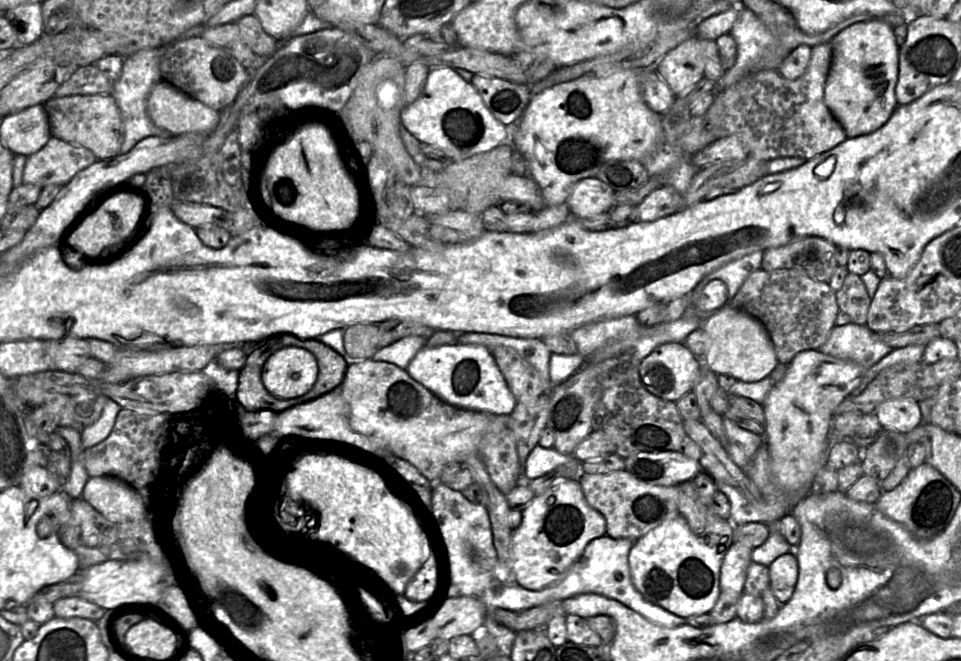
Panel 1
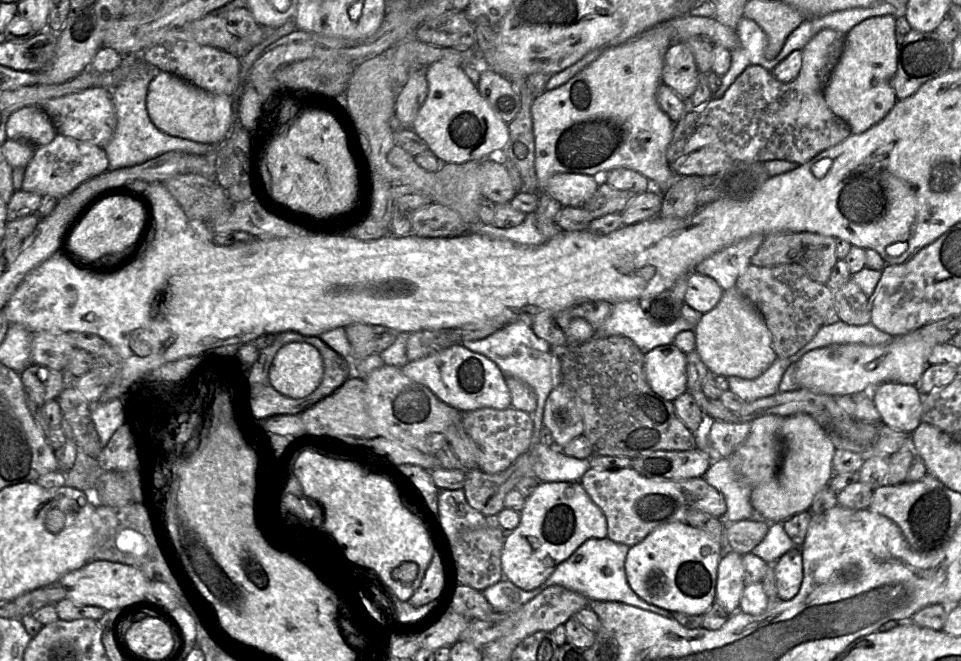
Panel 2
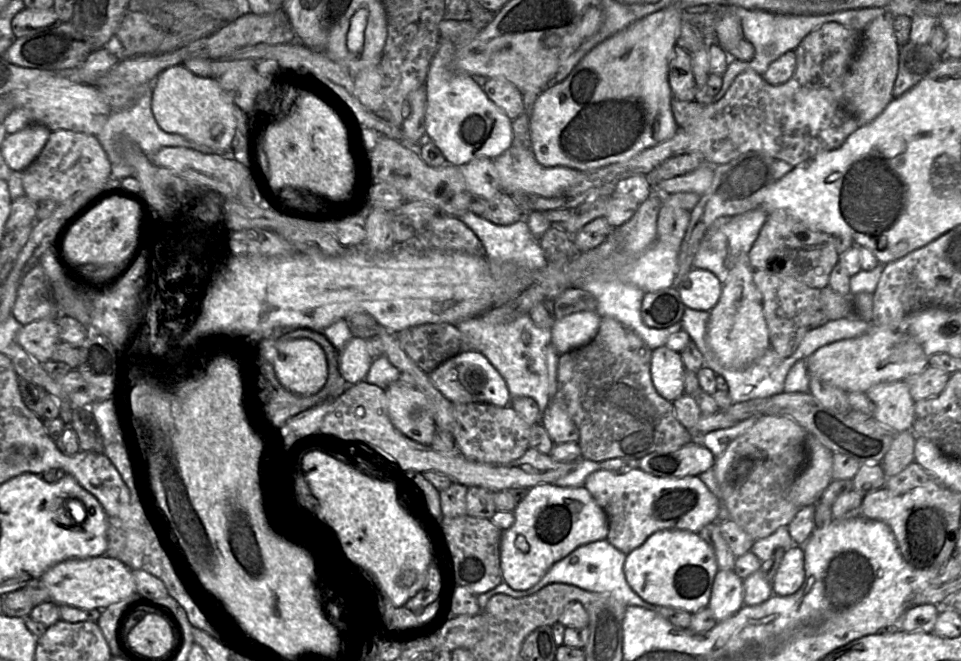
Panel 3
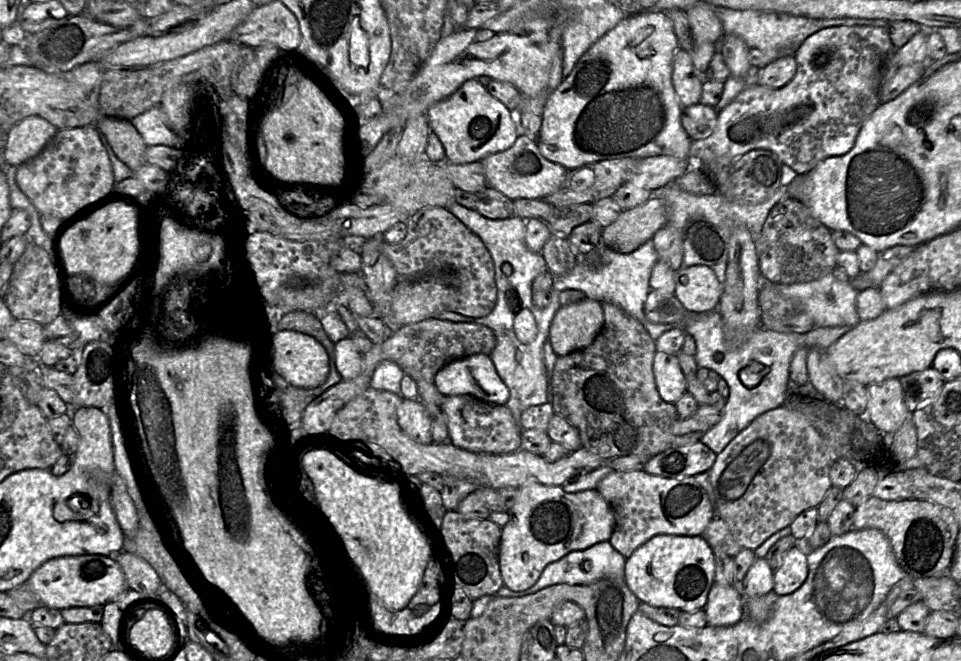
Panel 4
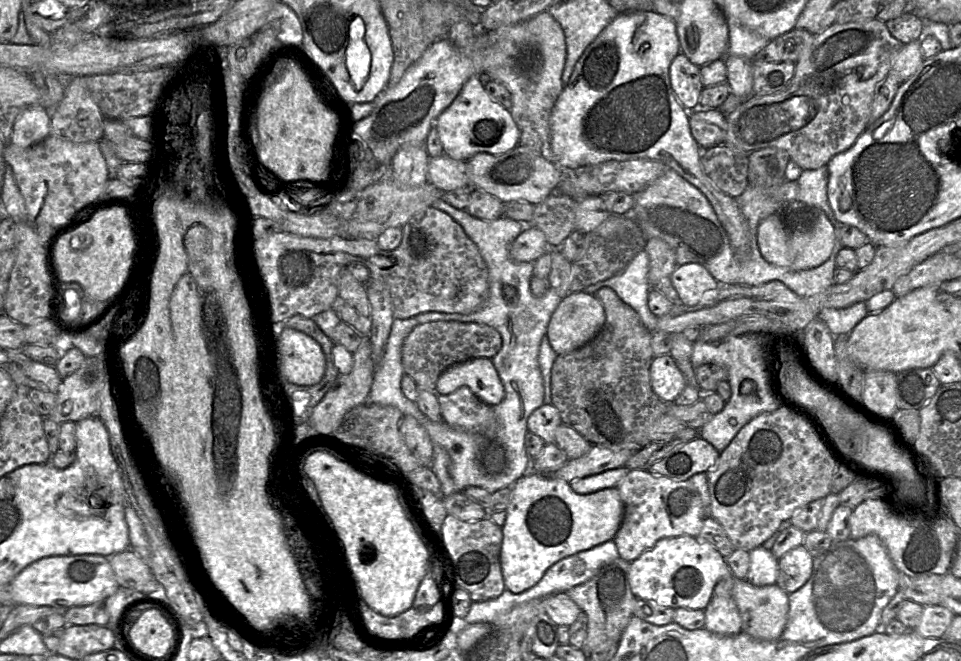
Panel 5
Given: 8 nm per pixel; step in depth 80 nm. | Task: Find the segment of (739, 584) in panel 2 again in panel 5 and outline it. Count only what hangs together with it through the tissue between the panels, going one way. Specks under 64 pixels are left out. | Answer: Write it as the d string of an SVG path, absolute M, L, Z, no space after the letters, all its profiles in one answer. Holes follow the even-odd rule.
M715 596L704 609L704 628L721 636L742 632L742 619L733 598Z

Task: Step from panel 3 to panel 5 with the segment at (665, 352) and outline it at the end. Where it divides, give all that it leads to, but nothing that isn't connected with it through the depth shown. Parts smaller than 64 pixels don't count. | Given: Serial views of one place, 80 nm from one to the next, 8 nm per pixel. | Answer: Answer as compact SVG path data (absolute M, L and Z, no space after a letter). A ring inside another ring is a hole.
M670 354L655 356L650 365L652 390L662 401L674 403L684 390L686 380Z

